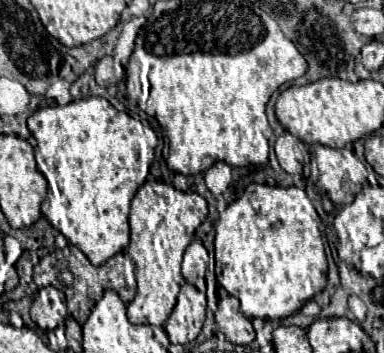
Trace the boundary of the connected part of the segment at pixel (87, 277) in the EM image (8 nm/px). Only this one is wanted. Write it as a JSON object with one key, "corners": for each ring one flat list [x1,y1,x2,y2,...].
{"corners":[[68,244,62,250,54,250,48,256,44,256,36,266,34,266,34,282,36,286,56,286,62,288,62,284,58,282,58,272,60,270,70,270,74,274,74,286,72,288,64,288,66,294,66,304,68,304,68,314,78,322,84,324,92,306,102,298,104,290,114,290,118,292,118,296,122,298,124,304,128,304,134,294,136,294,136,276,134,276,134,262,126,252,120,252,116,256,112,256,106,264,102,266,94,266,90,264,90,260,72,244]]}

